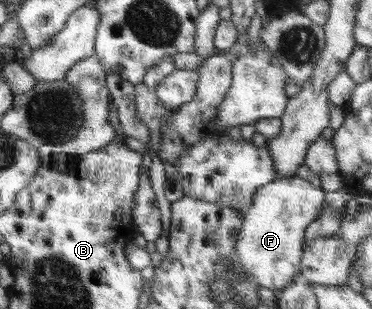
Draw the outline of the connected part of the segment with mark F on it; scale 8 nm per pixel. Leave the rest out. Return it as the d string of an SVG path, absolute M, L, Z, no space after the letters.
M295 175L275 179L256 189L253 202L243 214L243 222L235 242L235 264L255 279L260 287L276 292L292 284L300 277L301 256L305 242L305 230L321 216L325 207L325 192L311 182Z

